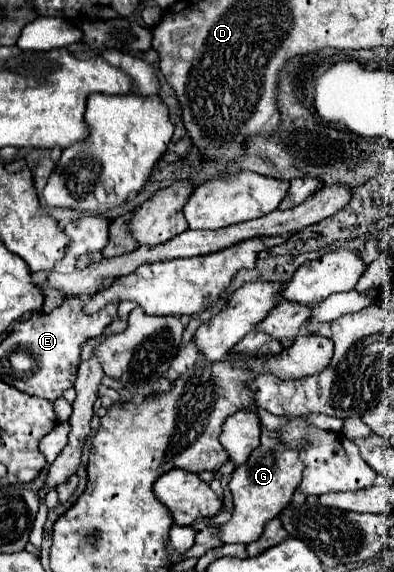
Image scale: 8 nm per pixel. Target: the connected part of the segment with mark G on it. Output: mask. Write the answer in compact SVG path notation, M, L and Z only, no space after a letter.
M262 427L262 441L260 447L256 447L248 461L234 469L230 479L230 491L234 501L232 519L218 527L216 535L222 543L252 543L258 541L266 521L280 515L280 511L290 503L294 491L300 485L304 465L298 459L298 453L292 449L286 449L282 443L276 441L276 435Z

